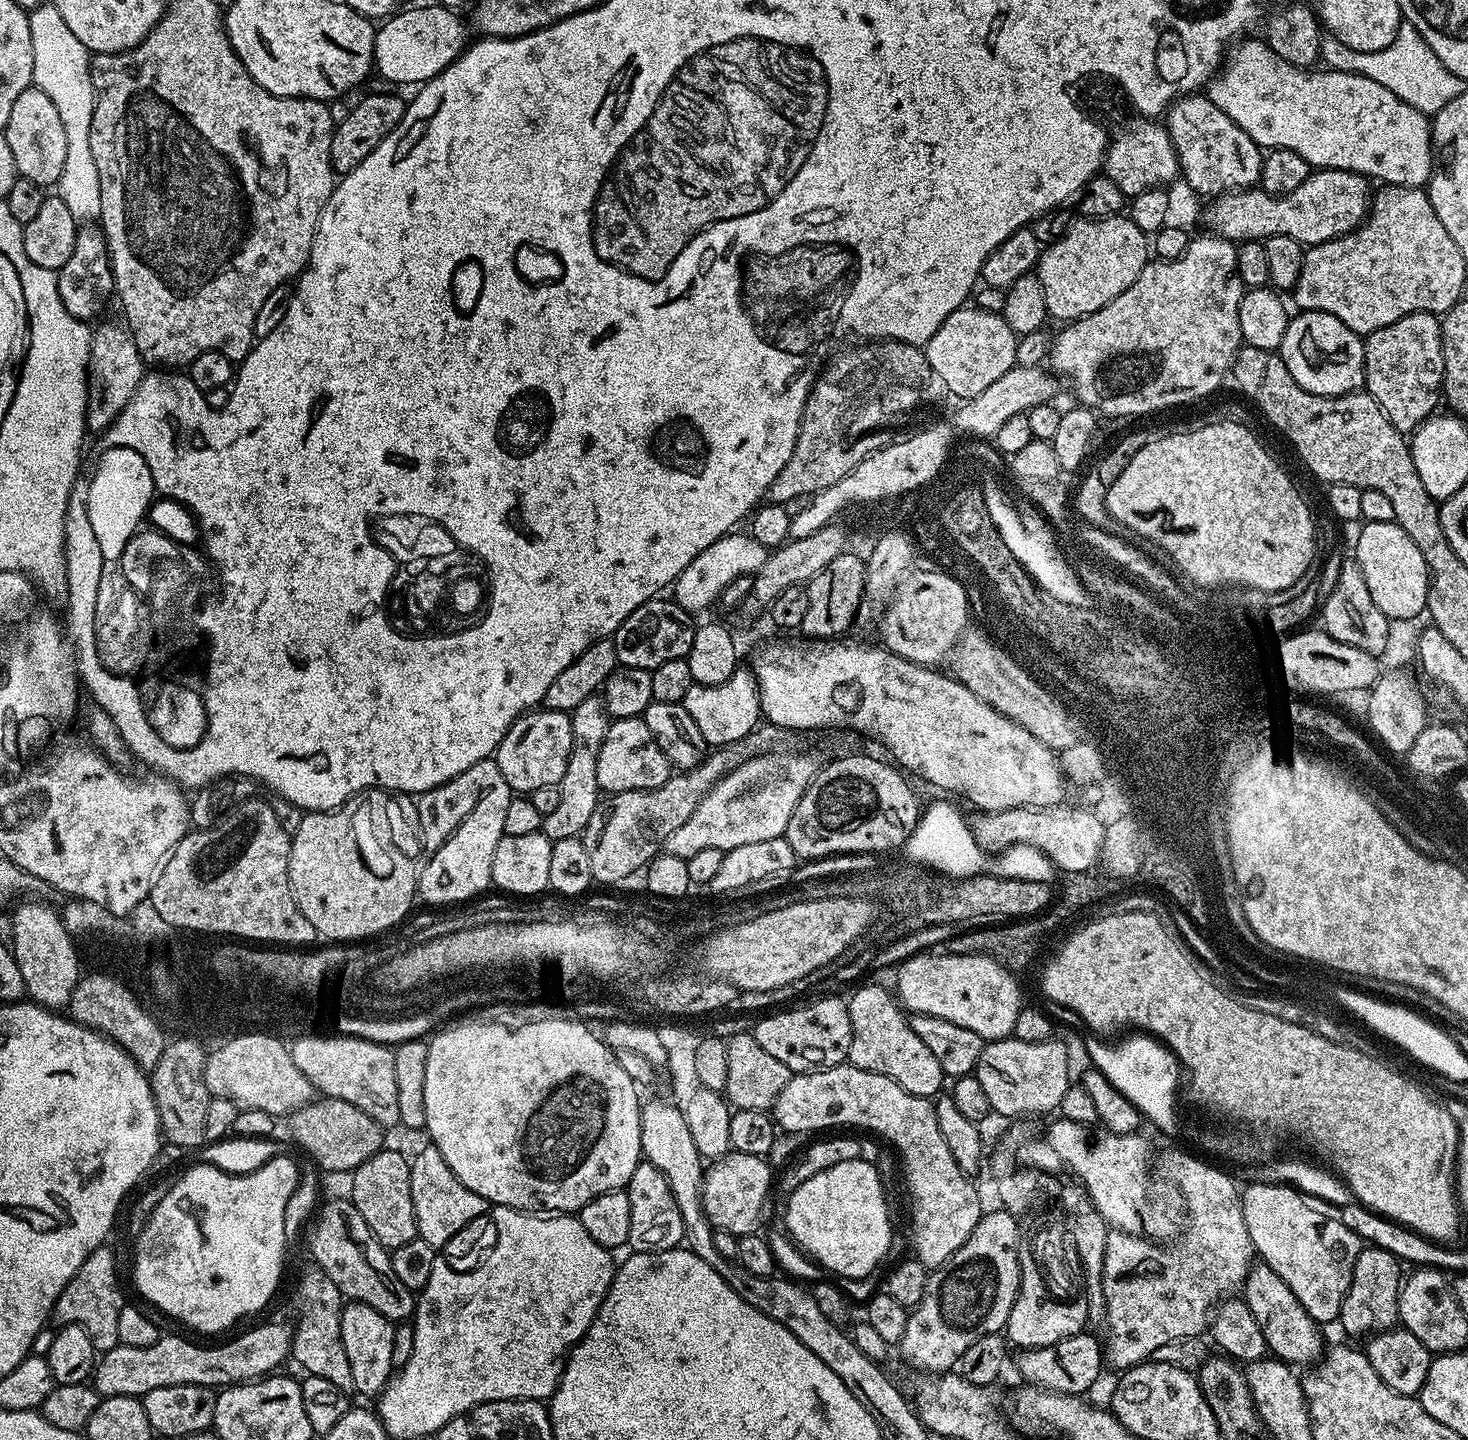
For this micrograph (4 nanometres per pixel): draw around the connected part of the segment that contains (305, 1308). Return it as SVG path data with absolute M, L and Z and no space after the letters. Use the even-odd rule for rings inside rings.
M309 1267L310 1270L300 1280L296 1288L296 1324L292 1328L291 1359L297 1360L309 1376L326 1378L326 1382L334 1382L338 1390L351 1393L354 1389L354 1374L350 1374L350 1362L346 1358L346 1346L342 1346L342 1310L345 1299L330 1282L330 1278L320 1268Z

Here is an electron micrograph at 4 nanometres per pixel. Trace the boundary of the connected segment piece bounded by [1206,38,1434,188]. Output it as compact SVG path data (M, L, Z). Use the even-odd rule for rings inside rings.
M1244 38L1231 45L1218 74L1206 85L1206 94L1218 110L1222 110L1261 150L1289 148L1294 150L1313 169L1337 168L1356 172L1373 181L1384 180L1385 185L1397 184L1407 188L1424 188L1434 171L1432 164L1432 125L1425 113L1414 110L1402 98L1390 94L1386 86L1374 82L1374 78L1356 76L1354 73L1316 72L1305 70L1278 58L1263 39Z

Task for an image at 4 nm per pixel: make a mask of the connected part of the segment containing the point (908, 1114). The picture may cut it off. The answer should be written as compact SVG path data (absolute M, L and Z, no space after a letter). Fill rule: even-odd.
M847 1062L834 1066L833 1068L821 1068L815 1072L798 1072L793 1074L786 1082L786 1086L782 1086L782 1094L778 1094L775 1104L770 1109L771 1115L774 1117L777 1125L781 1129L784 1128L788 1132L816 1132L812 1134L820 1134L825 1130L836 1130L839 1124L845 1124L845 1129L856 1130L852 1128L865 1128L868 1132L877 1132L884 1140L889 1140L896 1147L896 1152L900 1155L900 1164L904 1167L904 1184L908 1187L908 1200L912 1203L912 1248L914 1258L918 1262L922 1262L922 1266L926 1269L940 1268L954 1254L954 1250L958 1250L958 1246L962 1246L962 1242L966 1242L966 1238L970 1238L970 1234L974 1234L974 1226L978 1226L982 1215L982 1207L980 1208L980 1196L976 1193L976 1188L972 1185L973 1181L961 1170L958 1162L954 1162L954 1157L950 1155L950 1149L946 1147L946 1141L942 1139L942 1130L938 1130L938 1114L936 1113L935 1103L929 1097L919 1096L918 1094L910 1094L910 1090L902 1090L902 1086L898 1086L898 1082L894 1082L890 1078L886 1078L886 1074L874 1074L870 1070L862 1070L858 1066Z

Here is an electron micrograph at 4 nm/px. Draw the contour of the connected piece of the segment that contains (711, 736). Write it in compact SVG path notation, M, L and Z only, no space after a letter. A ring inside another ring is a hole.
M744 666L737 667L736 672L718 686L702 686L694 682L690 690L686 690L683 706L690 718L694 718L702 738L706 738L709 746L738 742L755 732L762 720L760 689L756 687L755 676Z

